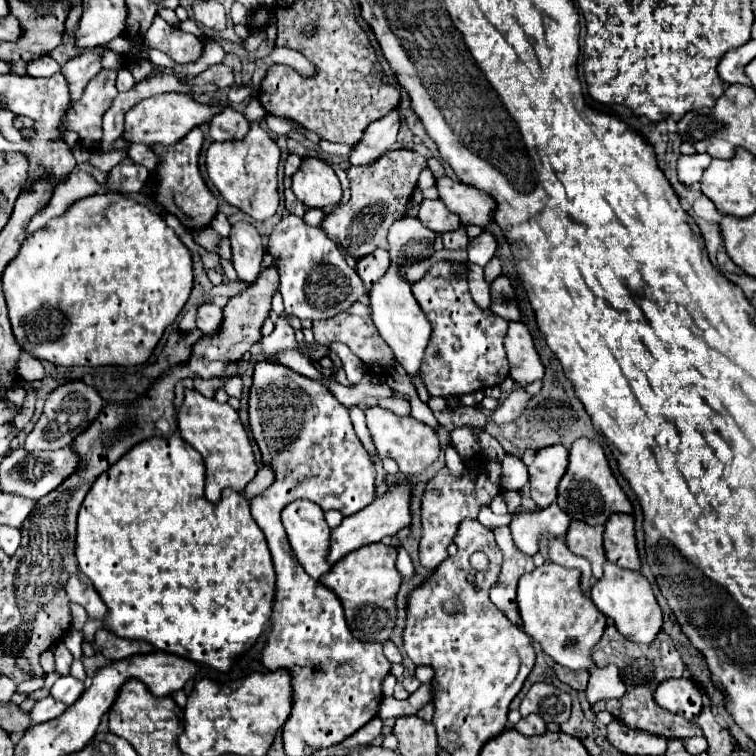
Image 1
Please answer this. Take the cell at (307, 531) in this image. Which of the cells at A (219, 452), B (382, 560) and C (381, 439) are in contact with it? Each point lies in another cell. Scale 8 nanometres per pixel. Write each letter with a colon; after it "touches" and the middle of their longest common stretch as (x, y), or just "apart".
A: apart
B: touches (325, 573)
C: apart

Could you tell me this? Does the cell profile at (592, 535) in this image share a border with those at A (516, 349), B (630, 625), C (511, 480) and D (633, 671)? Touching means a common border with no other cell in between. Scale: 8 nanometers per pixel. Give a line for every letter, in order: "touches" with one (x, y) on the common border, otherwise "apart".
A: apart
B: touches (602, 571)
C: apart
D: apart

